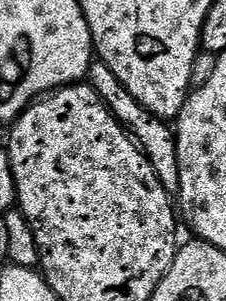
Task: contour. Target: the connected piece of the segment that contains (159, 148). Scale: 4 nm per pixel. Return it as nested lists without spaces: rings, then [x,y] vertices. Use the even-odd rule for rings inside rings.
[[[100,59],[94,60],[89,66],[87,84],[101,98],[102,103],[112,111],[113,117],[127,130],[129,136],[140,145],[155,175],[159,175],[159,183],[163,183],[163,187],[170,195],[176,194],[179,190],[179,159],[177,139],[170,122],[164,117],[157,117],[151,111],[147,111],[143,103],[139,103],[121,86],[115,71],[111,71],[111,67],[107,67]]]

